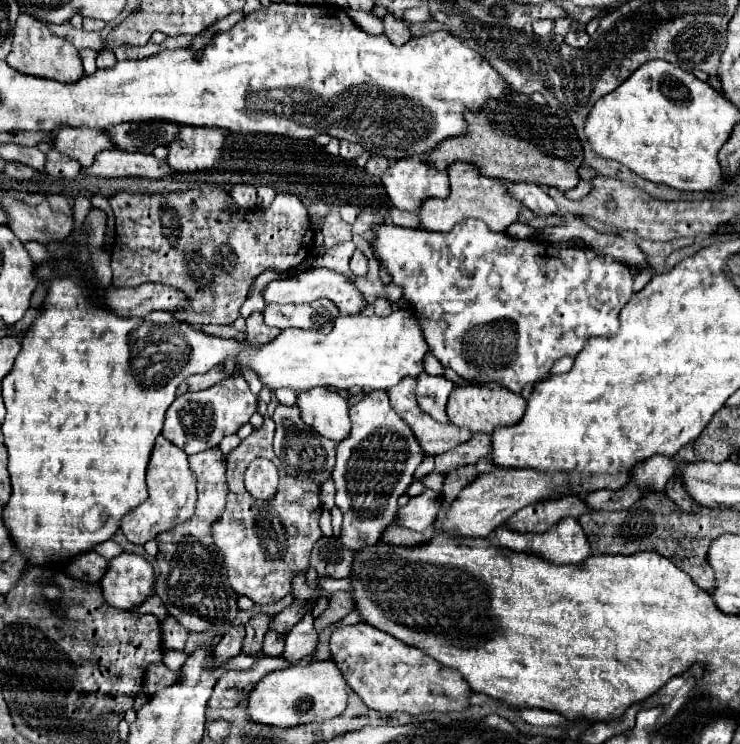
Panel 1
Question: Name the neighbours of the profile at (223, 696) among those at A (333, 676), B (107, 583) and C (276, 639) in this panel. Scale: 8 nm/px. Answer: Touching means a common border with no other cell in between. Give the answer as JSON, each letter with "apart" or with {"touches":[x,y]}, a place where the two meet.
{"A":{"touches":[269,673]},"B":"apart","C":{"touches":[272,656]}}

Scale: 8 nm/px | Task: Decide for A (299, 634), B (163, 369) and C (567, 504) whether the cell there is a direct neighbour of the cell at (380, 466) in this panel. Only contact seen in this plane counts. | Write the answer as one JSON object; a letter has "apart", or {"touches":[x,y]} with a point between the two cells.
{"A":"apart","B":{"touches":[377,389]},"C":"apart"}

